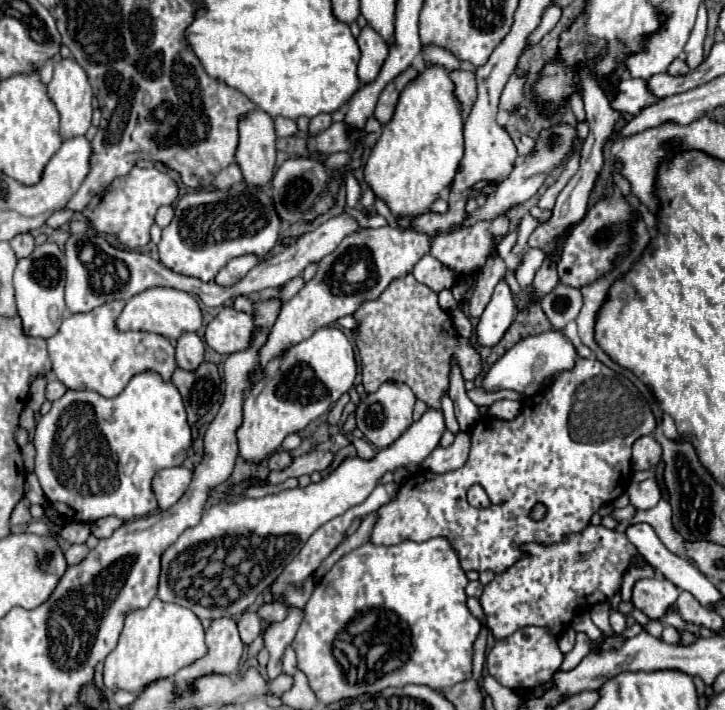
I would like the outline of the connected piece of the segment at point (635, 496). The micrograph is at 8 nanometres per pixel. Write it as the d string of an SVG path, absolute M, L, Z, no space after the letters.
M648 478L644 482L638 484L630 484L628 488L628 496L630 496L630 504L638 510L648 510L652 506L656 506L656 502L662 498L660 486L654 478Z

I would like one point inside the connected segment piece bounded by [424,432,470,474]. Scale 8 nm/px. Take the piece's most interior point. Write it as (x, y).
(441, 460)

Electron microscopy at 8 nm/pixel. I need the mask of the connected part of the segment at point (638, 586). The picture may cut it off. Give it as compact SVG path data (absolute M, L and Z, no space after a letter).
M660 576L652 580L644 578L634 584L632 602L638 610L648 614L650 618L660 618L666 614L666 608L676 602L678 592L680 590L666 578L660 578Z

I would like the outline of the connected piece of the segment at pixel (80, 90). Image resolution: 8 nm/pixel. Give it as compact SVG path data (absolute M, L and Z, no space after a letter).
M62 58L56 62L48 96L60 114L62 140L84 136L92 120L92 88L76 60Z

